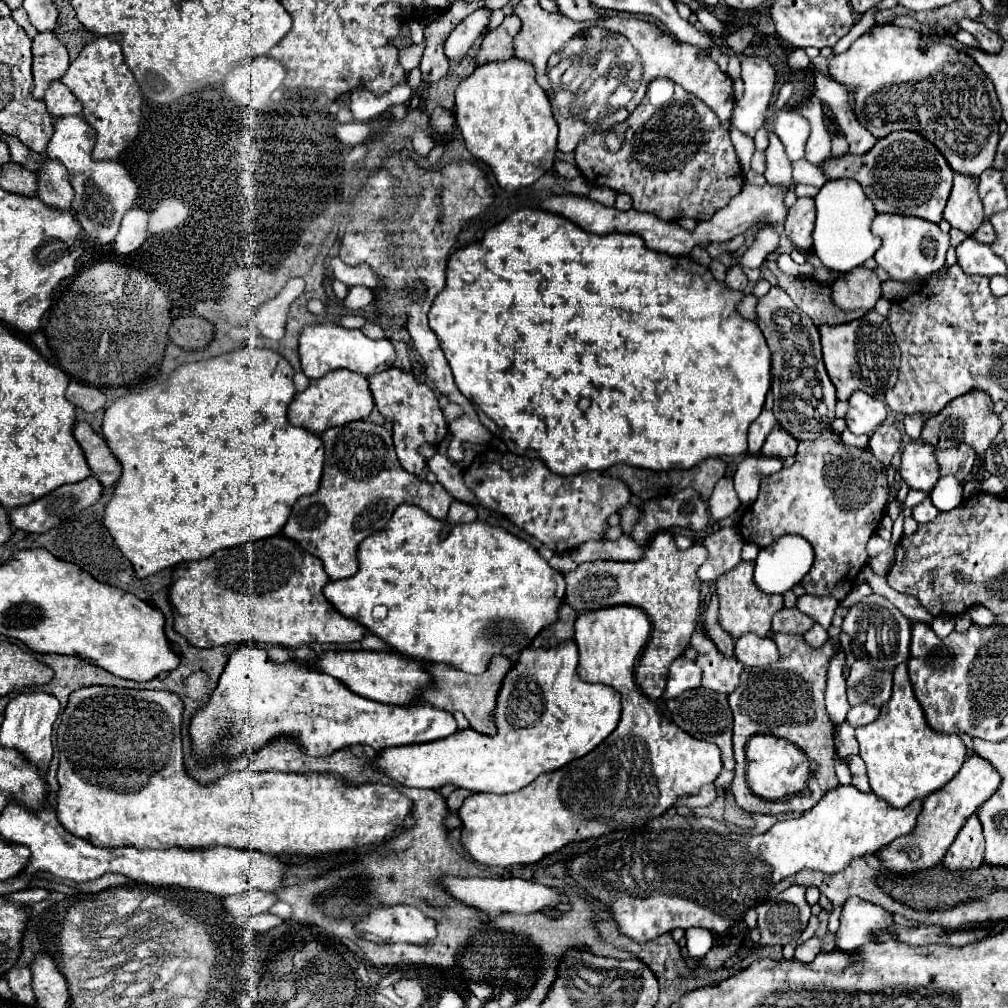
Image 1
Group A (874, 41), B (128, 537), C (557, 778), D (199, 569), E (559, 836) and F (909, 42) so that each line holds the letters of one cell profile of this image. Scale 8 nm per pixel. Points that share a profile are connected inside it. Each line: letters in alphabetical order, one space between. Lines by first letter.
A F
B
C E
D

